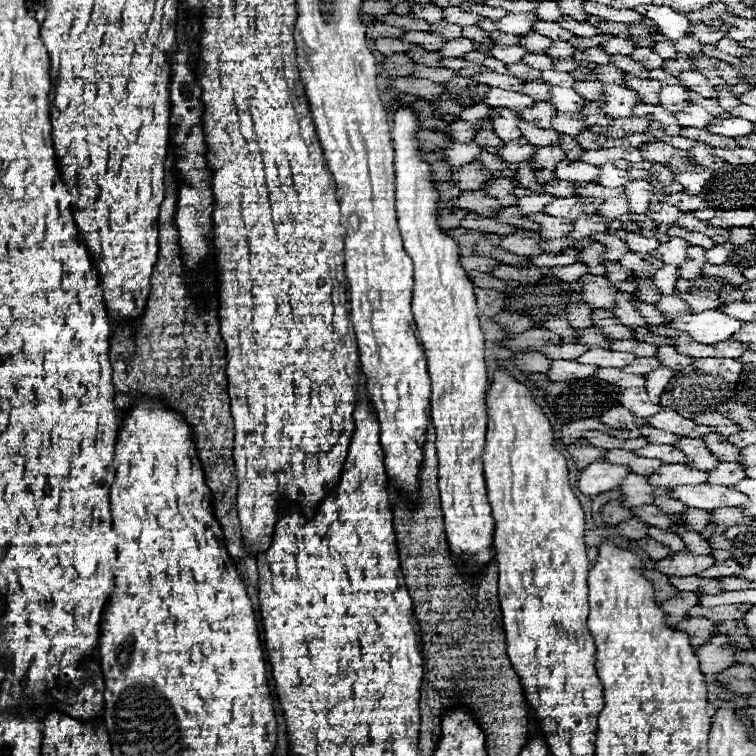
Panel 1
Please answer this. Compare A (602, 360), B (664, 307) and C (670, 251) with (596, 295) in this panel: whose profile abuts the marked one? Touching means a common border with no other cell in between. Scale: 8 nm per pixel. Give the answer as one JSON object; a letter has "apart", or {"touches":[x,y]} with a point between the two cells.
{"A":"apart","B":"apart","C":"apart"}

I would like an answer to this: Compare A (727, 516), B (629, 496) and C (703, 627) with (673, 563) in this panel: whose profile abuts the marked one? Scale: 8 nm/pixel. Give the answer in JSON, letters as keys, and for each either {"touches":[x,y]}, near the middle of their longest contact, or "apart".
{"A":"apart","B":"apart","C":"apart"}

